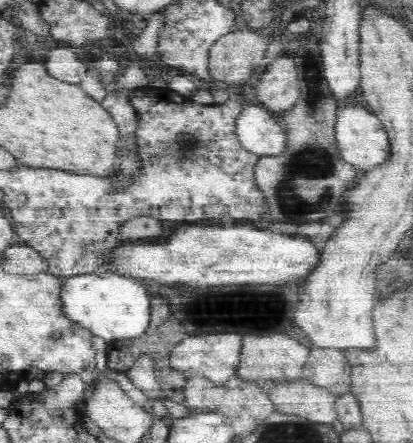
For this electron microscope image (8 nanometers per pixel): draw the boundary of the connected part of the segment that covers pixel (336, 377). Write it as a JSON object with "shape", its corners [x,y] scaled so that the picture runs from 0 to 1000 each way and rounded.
{"shape":[[[818,786],[753,788],[741,858],[818,892],[847,880],[847,822]]]}

